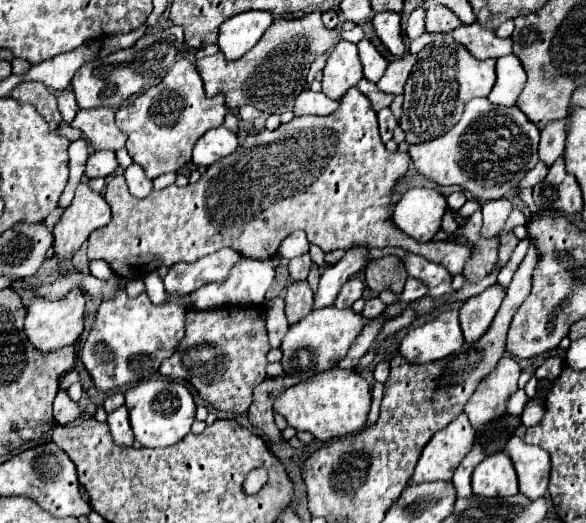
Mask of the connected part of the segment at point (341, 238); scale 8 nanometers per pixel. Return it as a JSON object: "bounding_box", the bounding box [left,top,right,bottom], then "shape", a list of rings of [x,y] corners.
{"bounding_box":[87,87,471,279],"shape":[[[353,87],[349,93],[343,95],[341,107],[339,107],[333,115],[327,115],[327,117],[293,117],[289,123],[279,125],[279,129],[275,129],[275,131],[267,131],[267,129],[265,129],[265,131],[261,131],[261,133],[257,133],[257,135],[249,135],[243,143],[247,143],[247,147],[241,145],[235,153],[227,155],[225,159],[215,161],[215,163],[201,175],[201,179],[199,179],[195,185],[185,185],[185,187],[169,185],[167,189],[151,191],[145,199],[137,199],[137,197],[133,197],[133,195],[129,193],[123,175],[111,177],[109,183],[105,185],[105,195],[103,195],[105,201],[107,201],[107,205],[111,207],[111,221],[109,221],[105,227],[101,227],[101,229],[97,229],[97,231],[91,233],[91,237],[89,237],[89,241],[87,241],[87,245],[89,245],[89,247],[87,247],[87,255],[89,255],[89,259],[103,259],[103,261],[107,261],[107,263],[111,265],[113,273],[119,275],[119,277],[125,277],[125,279],[135,279],[135,277],[139,277],[139,279],[143,279],[143,277],[147,275],[147,271],[155,271],[159,265],[171,267],[171,265],[181,263],[181,261],[193,263],[193,261],[197,261],[199,257],[205,257],[207,253],[213,253],[213,251],[217,251],[217,249],[221,249],[221,247],[233,247],[233,249],[241,251],[245,257],[251,257],[251,259],[261,259],[261,261],[263,261],[263,259],[271,259],[273,255],[277,255],[279,245],[281,245],[281,241],[283,241],[287,235],[291,235],[291,233],[297,231],[297,229],[303,229],[303,231],[307,233],[309,243],[319,245],[325,253],[335,251],[335,249],[349,249],[351,245],[357,245],[357,243],[367,243],[369,247],[379,247],[379,249],[383,249],[383,247],[401,247],[401,249],[405,249],[405,251],[409,251],[409,253],[417,253],[417,255],[423,255],[423,257],[429,259],[429,261],[441,263],[451,275],[457,275],[457,273],[463,271],[465,261],[467,261],[469,255],[471,255],[469,247],[465,247],[463,243],[451,241],[451,239],[447,239],[447,241],[417,243],[415,239],[411,239],[409,235],[405,235],[399,227],[395,227],[395,223],[391,221],[391,193],[393,193],[395,183],[397,183],[401,177],[405,177],[405,173],[407,173],[407,169],[409,169],[409,153],[401,153],[401,151],[391,153],[391,151],[385,149],[385,145],[383,145],[383,141],[381,141],[381,137],[379,137],[379,127],[377,127],[375,111],[371,109],[369,99],[365,99],[365,95],[361,95],[361,91],[357,91],[355,87]]]}

